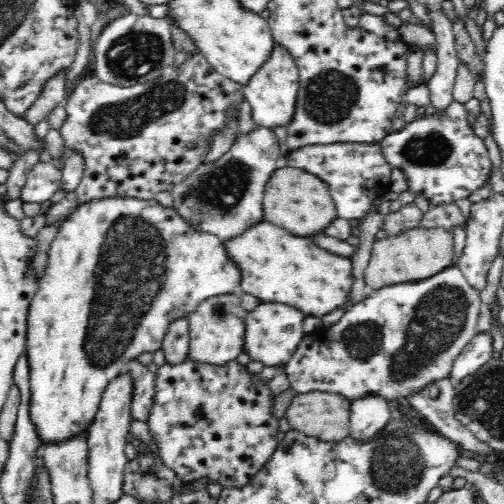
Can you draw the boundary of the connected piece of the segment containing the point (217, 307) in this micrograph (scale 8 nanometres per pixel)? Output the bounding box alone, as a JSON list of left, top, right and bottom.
[187,292,247,364]

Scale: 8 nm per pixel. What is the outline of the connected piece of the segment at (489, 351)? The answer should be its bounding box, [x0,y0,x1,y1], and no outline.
[448,334,493,383]

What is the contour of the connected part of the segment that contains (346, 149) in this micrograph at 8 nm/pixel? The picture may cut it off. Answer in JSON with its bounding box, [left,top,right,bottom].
[287,142,392,219]

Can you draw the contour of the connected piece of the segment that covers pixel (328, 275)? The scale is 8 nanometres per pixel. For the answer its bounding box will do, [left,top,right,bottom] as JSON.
[223,221,354,318]

